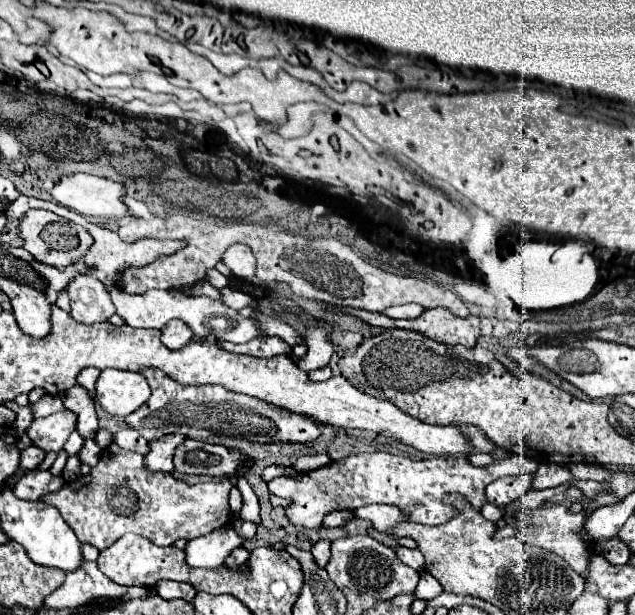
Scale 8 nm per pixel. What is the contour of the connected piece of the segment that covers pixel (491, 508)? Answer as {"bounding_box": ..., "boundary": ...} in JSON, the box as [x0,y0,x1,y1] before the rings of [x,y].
{"bounding_box":[480,502,503,522],"boundary":[[[487,502],[480,510],[481,514],[492,522],[497,522],[503,518],[503,511],[494,504]]]}

